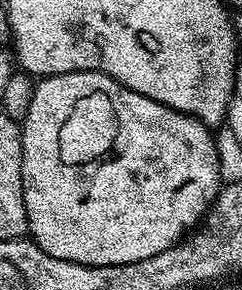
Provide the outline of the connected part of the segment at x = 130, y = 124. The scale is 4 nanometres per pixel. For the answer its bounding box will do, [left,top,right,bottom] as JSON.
[21,70,221,266]

